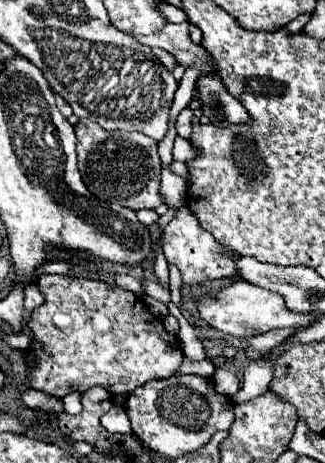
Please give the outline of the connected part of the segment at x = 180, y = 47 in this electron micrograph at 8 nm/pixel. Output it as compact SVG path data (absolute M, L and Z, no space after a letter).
M188 21L180 25L166 23L158 33L152 33L146 37L136 35L134 39L142 45L162 47L170 51L184 67L196 67L198 75L216 75L216 65L212 63L212 57L208 57L208 51L204 51L204 47L192 43L188 27L190 27Z

